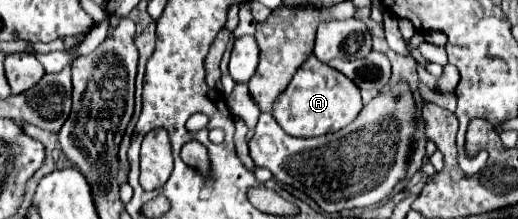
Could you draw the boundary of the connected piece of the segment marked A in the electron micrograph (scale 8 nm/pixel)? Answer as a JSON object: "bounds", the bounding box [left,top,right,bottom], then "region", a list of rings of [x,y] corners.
{"bounds":[274,55,362,137],"region":[[[312,55],[298,67],[288,89],[278,97],[278,103],[274,103],[274,119],[292,137],[318,137],[350,125],[360,109],[362,99],[358,87]]]}

